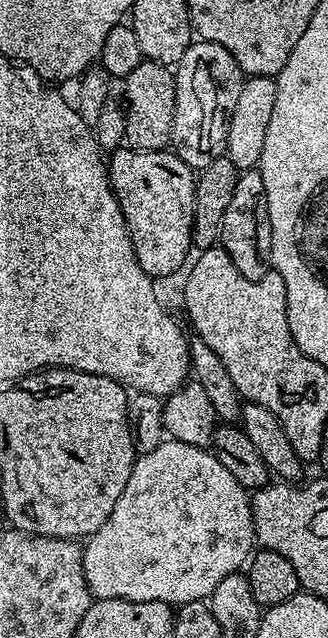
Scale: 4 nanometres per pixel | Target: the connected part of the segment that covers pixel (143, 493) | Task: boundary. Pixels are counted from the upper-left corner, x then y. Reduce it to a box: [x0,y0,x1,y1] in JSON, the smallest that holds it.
[83,439,256,607]

